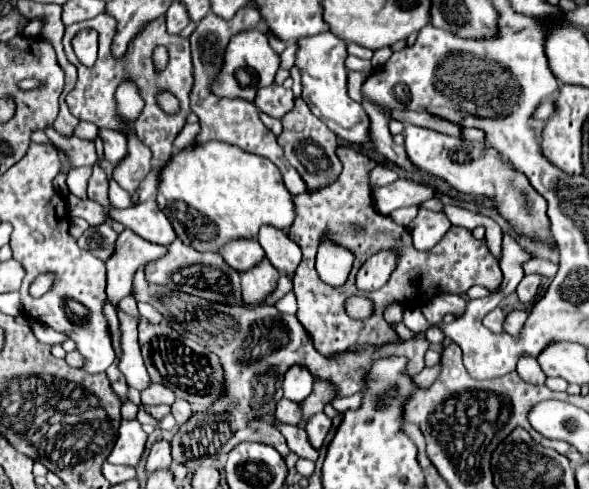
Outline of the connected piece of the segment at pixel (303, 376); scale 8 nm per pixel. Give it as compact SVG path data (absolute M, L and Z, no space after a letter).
M294 366L286 372L282 388L284 388L284 396L292 402L306 400L312 394L312 374L308 372L308 368Z

